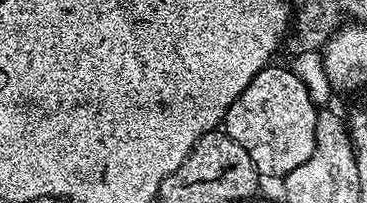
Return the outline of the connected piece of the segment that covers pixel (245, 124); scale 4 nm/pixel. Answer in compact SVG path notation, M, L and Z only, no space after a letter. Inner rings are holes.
M266 66L251 78L247 90L231 102L223 121L226 132L252 156L306 156L315 150L315 122L319 111L307 86L299 82L292 67Z

